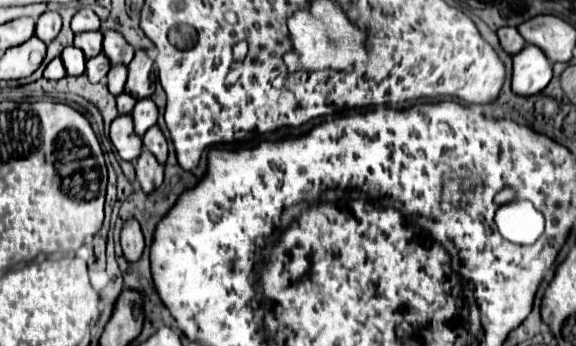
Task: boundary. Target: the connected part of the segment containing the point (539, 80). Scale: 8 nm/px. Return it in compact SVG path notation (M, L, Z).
M535 45L523 47L519 55L513 57L511 89L517 95L535 95L547 87L551 81L551 63Z

